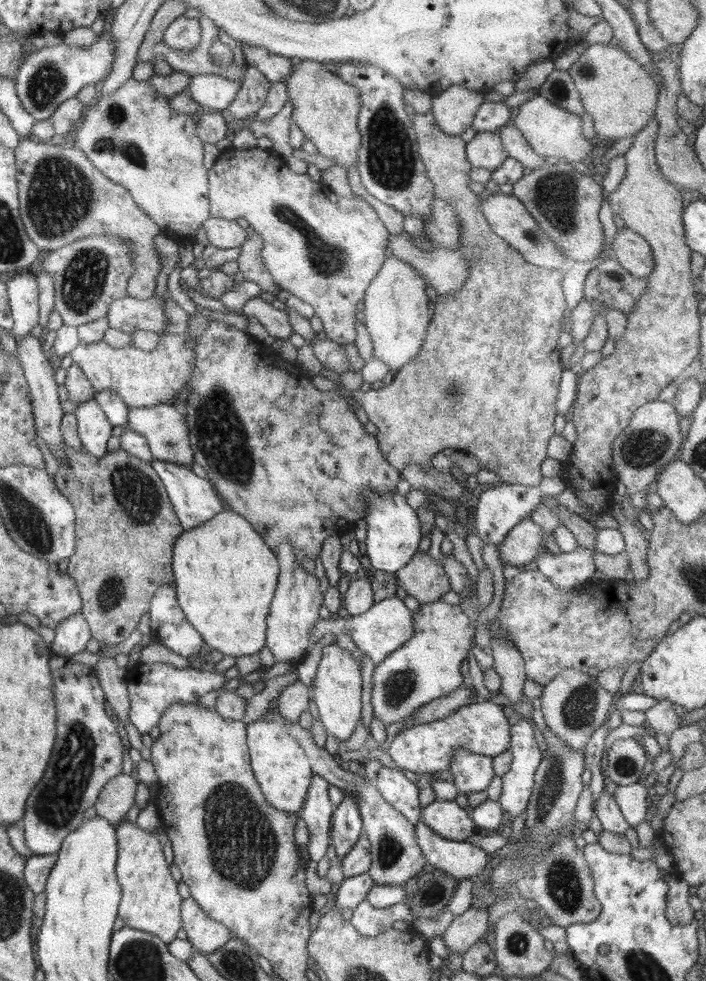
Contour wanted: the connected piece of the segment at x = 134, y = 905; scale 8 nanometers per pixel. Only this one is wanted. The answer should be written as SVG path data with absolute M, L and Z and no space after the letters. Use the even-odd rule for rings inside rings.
M124 819L115 826L117 833L117 863L115 871L121 886L121 901L118 916L126 927L149 932L170 944L176 932L183 926L181 904L183 898L176 889L177 882L171 875L169 865L164 859L162 845L155 833L139 828Z

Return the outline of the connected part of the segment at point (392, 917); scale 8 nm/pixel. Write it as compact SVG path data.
M363 900L354 910L350 920L352 926L362 936L376 936L393 928L396 920L412 923L414 918L408 905L398 903L386 908L374 908L367 900Z

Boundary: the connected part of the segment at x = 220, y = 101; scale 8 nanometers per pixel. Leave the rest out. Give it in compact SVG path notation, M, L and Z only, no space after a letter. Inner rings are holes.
M195 75L195 76L192 76L192 78L190 78L190 84L188 84L188 88L186 88L186 90L188 93L190 93L190 97L192 97L192 100L196 101L196 103L198 103L200 107L204 107L206 111L210 109L216 109L216 110L222 111L223 109L228 109L228 107L230 107L230 104L234 102L234 98L236 98L236 96L238 96L238 92L240 92L240 86L242 86L242 82L244 82L244 78L243 78L243 81L235 82L235 81L229 80L228 78L226 78L226 76L222 77L220 75Z

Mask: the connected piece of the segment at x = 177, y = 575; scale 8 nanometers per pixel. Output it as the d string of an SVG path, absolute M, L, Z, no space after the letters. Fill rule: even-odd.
M225 508L174 541L174 584L187 622L214 650L226 656L250 656L265 646L266 618L279 578L276 555L252 525Z

